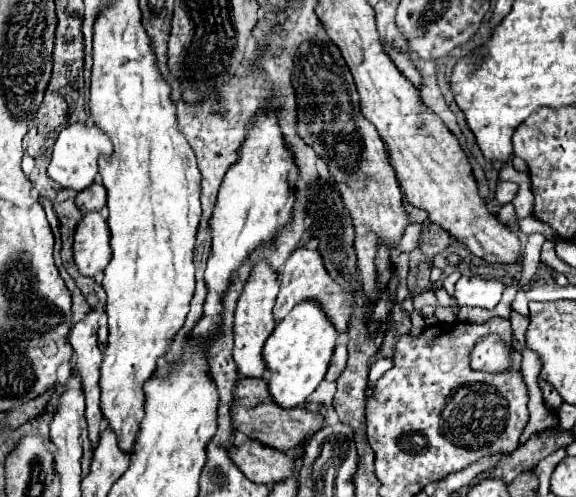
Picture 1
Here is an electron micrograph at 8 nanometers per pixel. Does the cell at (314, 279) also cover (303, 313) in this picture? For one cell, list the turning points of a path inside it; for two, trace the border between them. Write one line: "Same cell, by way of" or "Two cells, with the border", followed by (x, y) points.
Two cells, with the border (277, 323), (280, 323), (294, 306), (302, 302), (312, 301), (322, 308), (332, 326), (340, 333)

